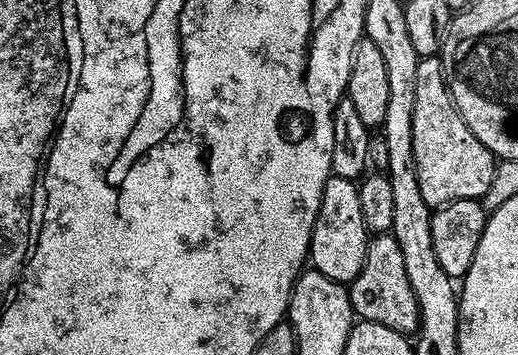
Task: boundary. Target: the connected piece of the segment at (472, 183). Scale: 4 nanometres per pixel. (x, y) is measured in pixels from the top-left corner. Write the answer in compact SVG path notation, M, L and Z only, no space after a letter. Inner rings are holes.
M440 57L418 58L415 68L415 116L411 120L415 172L419 192L430 208L445 206L460 198L481 199L491 188L497 162L495 156L467 128L455 108L445 83Z

